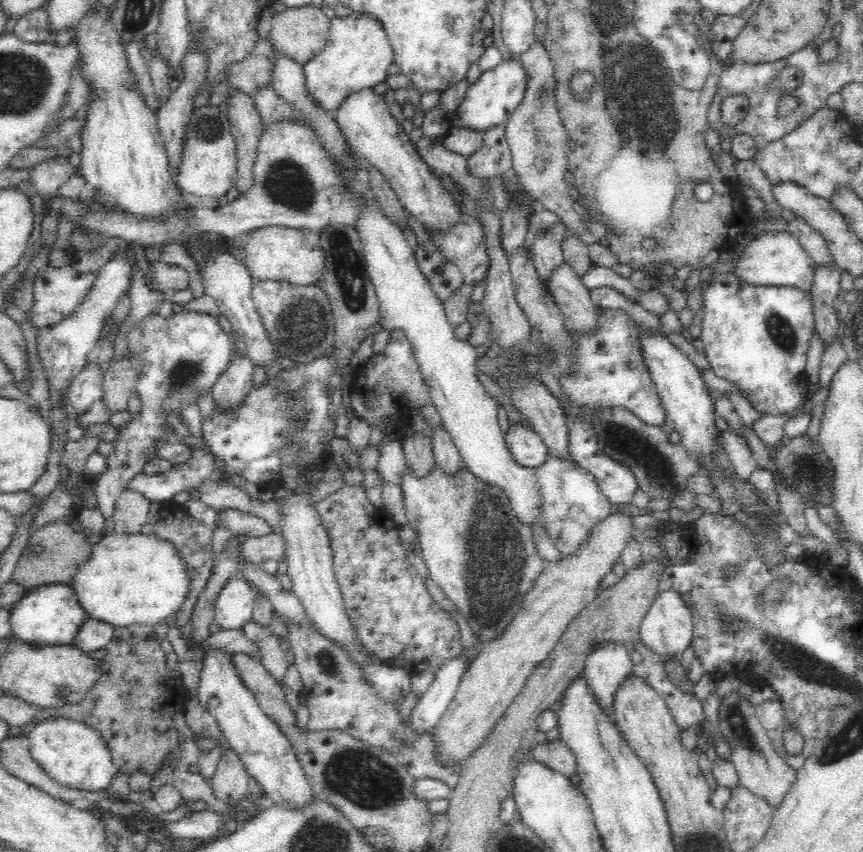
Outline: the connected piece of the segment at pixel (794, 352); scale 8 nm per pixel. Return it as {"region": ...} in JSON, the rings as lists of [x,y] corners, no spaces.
{"region":[[[716,273],[704,288],[701,340],[714,373],[748,389],[748,400],[766,413],[789,411],[803,401],[802,388],[808,384],[805,375],[806,352],[812,336],[813,313],[809,294],[796,287],[754,286],[732,274]]]}

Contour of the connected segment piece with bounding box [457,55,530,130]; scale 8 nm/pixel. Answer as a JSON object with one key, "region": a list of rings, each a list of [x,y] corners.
{"region":[[[510,55],[494,68],[483,72],[480,80],[468,88],[466,100],[457,108],[458,111],[462,111],[466,128],[484,130],[510,117],[518,105],[522,104],[526,88],[528,88],[528,80],[530,80],[530,75],[519,55]]]}

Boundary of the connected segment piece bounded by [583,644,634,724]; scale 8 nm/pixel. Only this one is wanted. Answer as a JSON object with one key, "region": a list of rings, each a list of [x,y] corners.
{"region":[[[604,644],[586,658],[583,674],[584,684],[602,713],[613,723],[614,700],[626,680],[634,676],[634,664],[630,660],[628,647]]]}

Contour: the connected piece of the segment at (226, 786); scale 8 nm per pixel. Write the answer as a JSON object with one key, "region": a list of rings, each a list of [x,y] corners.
{"region":[[[228,746],[216,770],[214,796],[222,802],[238,800],[248,790],[249,776],[240,754],[233,746]]]}

